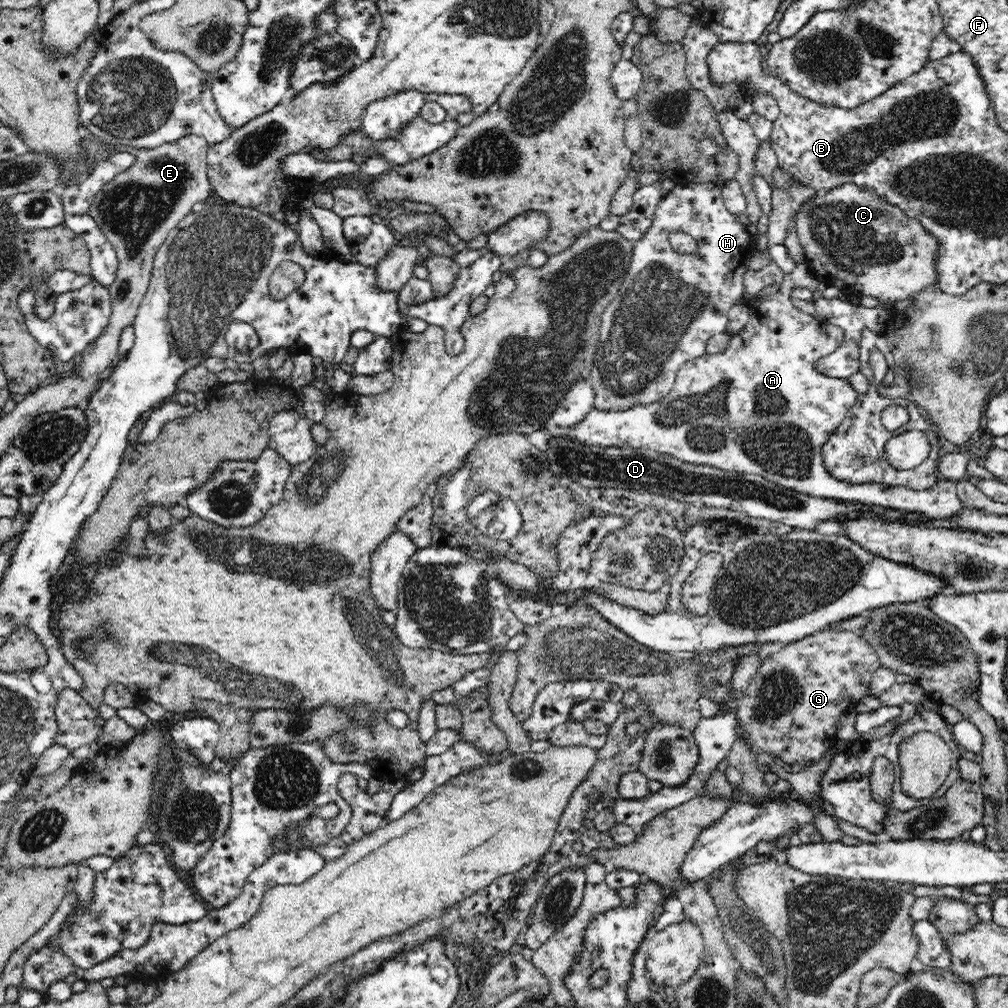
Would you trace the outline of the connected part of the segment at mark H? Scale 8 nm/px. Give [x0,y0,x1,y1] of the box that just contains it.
[590,178,757,412]

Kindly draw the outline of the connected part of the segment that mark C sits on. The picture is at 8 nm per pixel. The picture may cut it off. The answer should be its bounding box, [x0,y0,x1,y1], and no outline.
[795,184,940,305]

